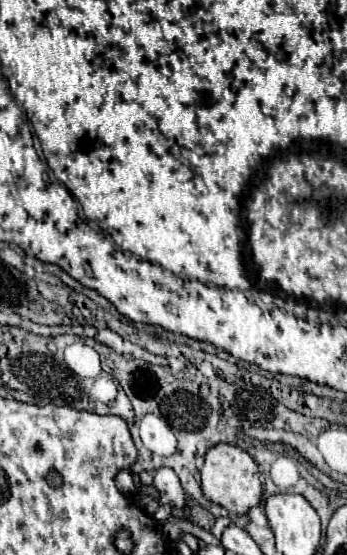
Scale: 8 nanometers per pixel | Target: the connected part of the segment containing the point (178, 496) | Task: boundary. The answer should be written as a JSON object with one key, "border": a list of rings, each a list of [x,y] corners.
{"border":[[[161,467],[155,471],[153,487],[157,489],[157,499],[153,499],[153,507],[165,505],[165,507],[183,507],[185,505],[185,493],[181,489],[181,483],[173,469]]]}

